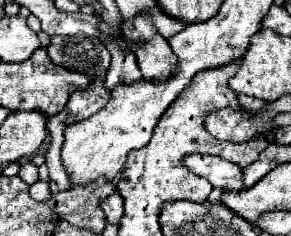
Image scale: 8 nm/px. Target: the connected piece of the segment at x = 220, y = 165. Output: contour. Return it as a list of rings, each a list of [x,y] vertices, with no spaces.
[[[187,154],[183,158],[183,166],[197,176],[203,176],[211,182],[211,186],[223,190],[241,190],[243,188],[243,174],[241,168],[229,160],[219,156],[205,156],[205,154]]]

